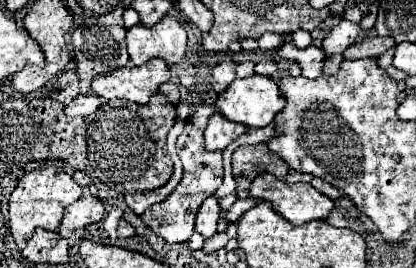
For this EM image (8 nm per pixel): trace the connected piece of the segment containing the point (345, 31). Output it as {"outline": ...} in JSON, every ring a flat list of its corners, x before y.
{"outline":[[340,21,338,27,330,29,330,33,324,37,322,49,326,55,336,55,336,53,344,53,344,49,348,45,352,45,358,37,362,37,362,27,360,23,352,23,352,21]]}

